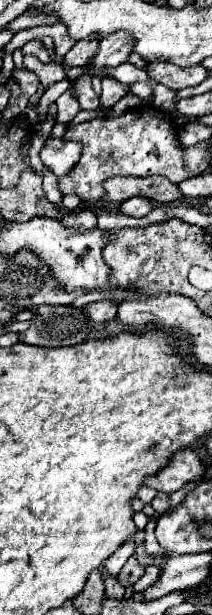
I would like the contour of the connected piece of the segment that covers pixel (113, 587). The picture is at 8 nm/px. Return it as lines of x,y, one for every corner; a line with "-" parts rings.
100,568
102,576
104,576
104,584
106,584
106,594
114,596
114,598
122,598
124,596
124,586
120,586
118,576
110,576
104,568

